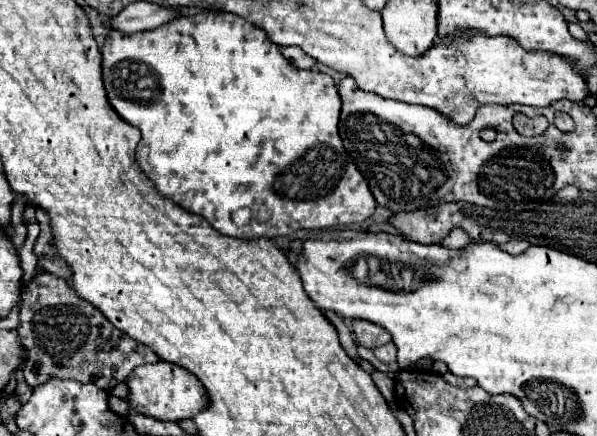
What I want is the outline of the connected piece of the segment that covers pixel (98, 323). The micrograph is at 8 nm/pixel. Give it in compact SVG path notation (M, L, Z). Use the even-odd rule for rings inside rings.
M46 272L34 276L22 290L18 334L28 350L24 376L32 388L40 386L50 376L56 376L92 382L102 390L110 390L136 366L160 360L150 346L138 344L130 336L126 336L124 342L124 332L112 326L90 302L76 296L68 280Z

